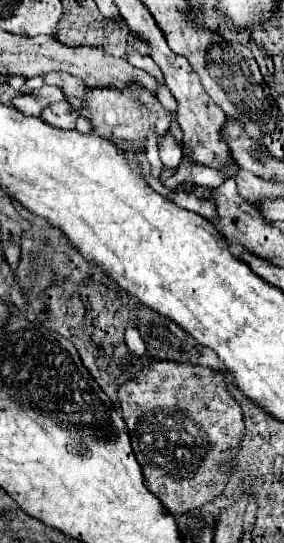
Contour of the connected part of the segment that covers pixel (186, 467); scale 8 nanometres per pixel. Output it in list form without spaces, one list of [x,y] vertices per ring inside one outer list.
[[[151,362],[135,378],[127,380],[119,388],[121,418],[127,424],[131,446],[137,462],[141,464],[145,486],[163,502],[173,514],[185,514],[207,502],[213,502],[225,490],[231,478],[231,464],[223,462],[229,456],[235,458],[239,442],[243,440],[245,422],[239,404],[231,396],[223,374],[205,366],[177,364],[177,362]]]

